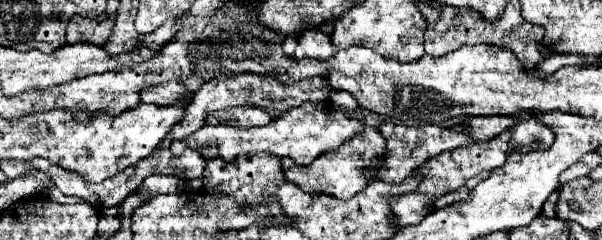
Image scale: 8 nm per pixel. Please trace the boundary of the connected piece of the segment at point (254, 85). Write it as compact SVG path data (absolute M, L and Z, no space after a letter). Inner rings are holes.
M242 73L238 77L218 77L200 87L196 97L188 105L188 113L184 115L184 121L180 121L180 125L174 125L168 131L168 137L172 141L186 141L196 129L200 129L204 125L204 117L208 117L208 113L214 113L214 111L222 111L222 109L230 109L230 107L238 107L238 105L254 105L254 107L268 109L268 113L286 113L288 109L302 105L306 101L316 101L316 103L326 101L328 95L330 95L330 87L322 77L304 79L298 85L280 85L278 81L274 81L270 77L260 77L260 75L252 75L252 73Z

